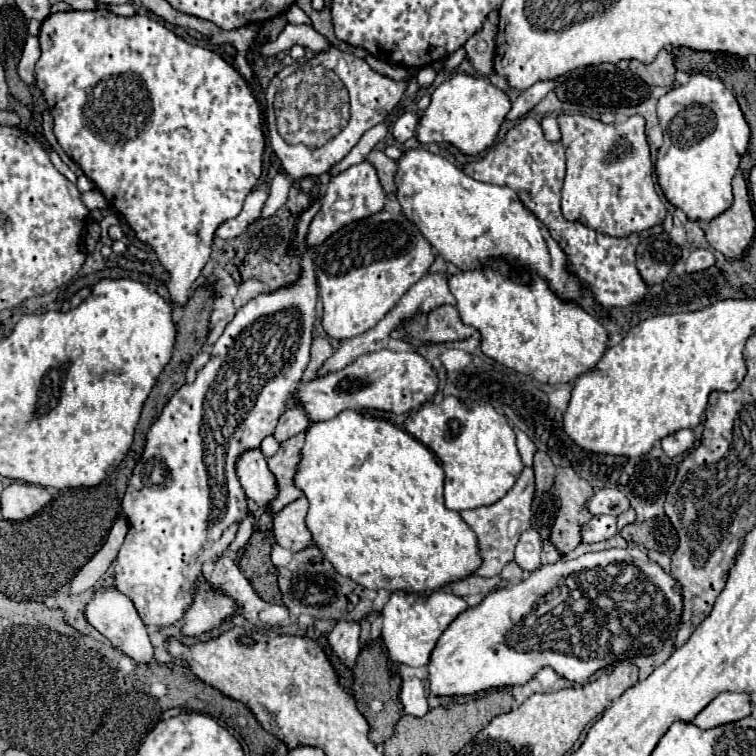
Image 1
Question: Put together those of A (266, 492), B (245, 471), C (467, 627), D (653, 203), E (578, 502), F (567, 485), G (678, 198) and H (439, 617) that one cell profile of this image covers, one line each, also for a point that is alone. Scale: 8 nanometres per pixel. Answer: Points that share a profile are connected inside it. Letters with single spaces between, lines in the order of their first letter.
A B
C
D
E F
G
H

